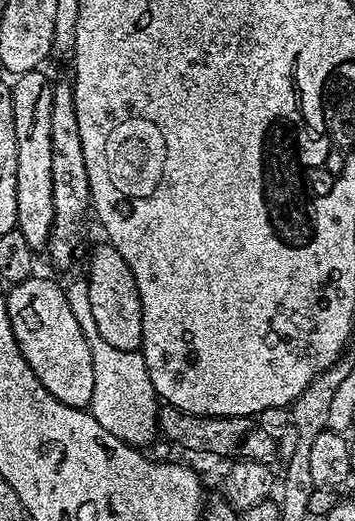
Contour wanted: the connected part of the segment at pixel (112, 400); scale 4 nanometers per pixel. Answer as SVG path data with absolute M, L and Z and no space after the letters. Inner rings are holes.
M90 320L84 324L83 334L93 355L93 399L89 412L95 416L97 423L101 423L101 427L105 427L105 431L109 431L109 435L117 435L117 439L126 445L147 447L143 445L157 437L161 398L155 392L153 379L149 379L142 352L117 351L117 347L101 339L97 323Z

